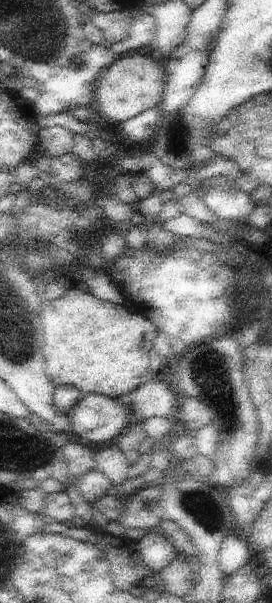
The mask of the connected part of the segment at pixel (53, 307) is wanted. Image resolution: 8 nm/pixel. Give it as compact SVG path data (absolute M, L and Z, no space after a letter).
M70 287L60 298L44 301L41 323L46 372L55 387L71 385L83 395L98 393L121 400L142 385L150 373L150 350L159 330L125 306L99 299L86 289Z

